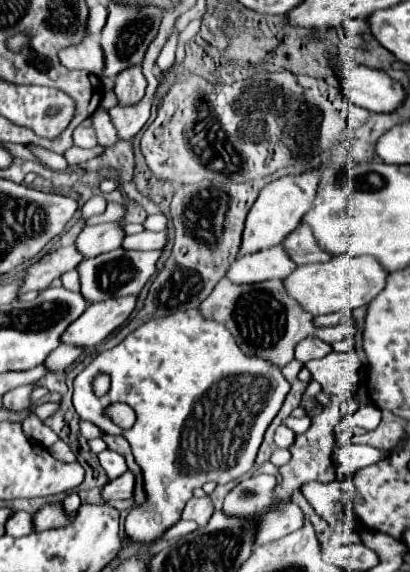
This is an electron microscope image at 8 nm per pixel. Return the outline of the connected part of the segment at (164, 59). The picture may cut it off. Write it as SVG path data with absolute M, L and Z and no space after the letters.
M172 32L170 40L166 42L166 46L162 48L162 52L160 52L158 60L156 60L158 70L168 70L168 68L174 64L174 52L176 52L176 44L178 44L178 36L176 36L176 32Z

